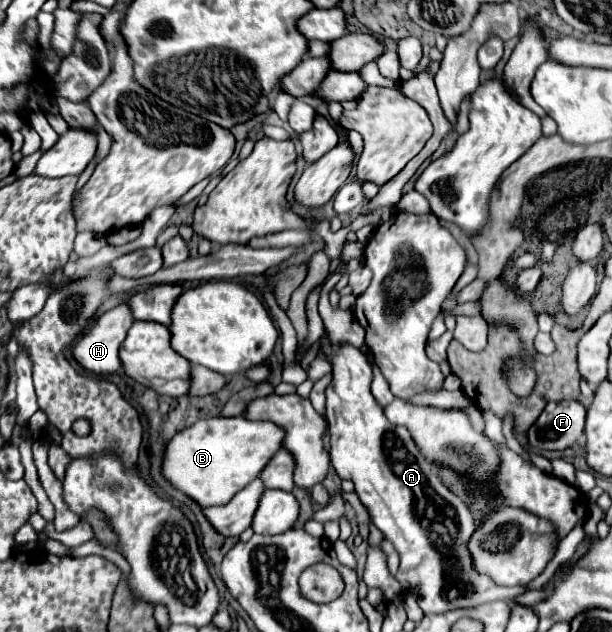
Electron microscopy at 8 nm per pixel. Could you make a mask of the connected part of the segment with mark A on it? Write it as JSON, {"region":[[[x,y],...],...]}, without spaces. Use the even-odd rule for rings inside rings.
{"region":[[[329,338],[321,340],[319,350],[325,354],[327,362],[331,364],[331,374],[333,374],[333,382],[329,384],[329,390],[325,390],[327,398],[325,408],[331,428],[331,464],[337,470],[339,478],[355,482],[355,492],[359,494],[361,502],[367,506],[373,524],[393,542],[395,550],[401,556],[397,578],[405,586],[419,586],[417,602],[423,608],[423,612],[441,614],[455,608],[473,608],[485,602],[509,600],[517,596],[515,588],[499,588],[487,576],[475,572],[469,550],[465,546],[475,530],[469,508],[463,504],[459,496],[451,494],[445,488],[445,484],[441,484],[433,464],[425,460],[425,456],[413,442],[409,430],[391,428],[391,424],[383,414],[383,408],[373,400],[373,394],[369,390],[373,374],[365,354],[351,344],[335,344]]]}

